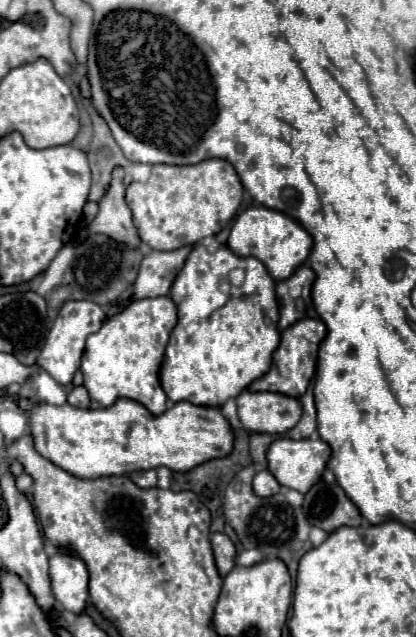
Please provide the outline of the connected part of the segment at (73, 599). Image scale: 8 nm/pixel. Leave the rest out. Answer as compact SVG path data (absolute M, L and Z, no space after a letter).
M58 551L50 559L50 579L52 593L60 609L82 615L88 601L88 571L86 565L66 551Z

